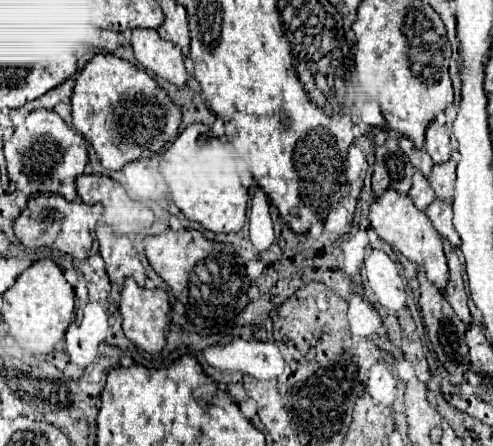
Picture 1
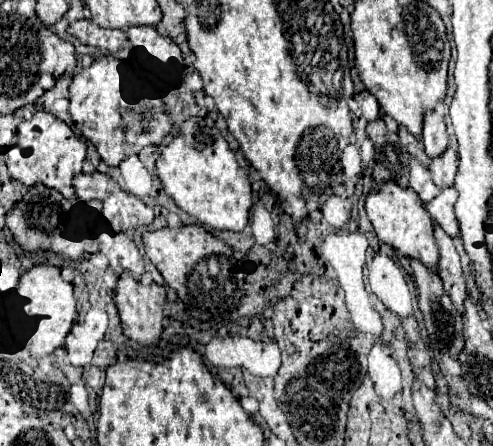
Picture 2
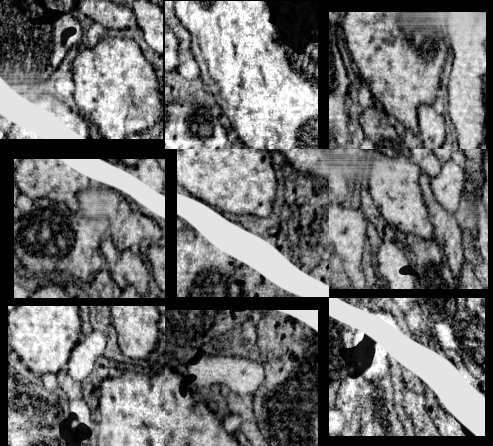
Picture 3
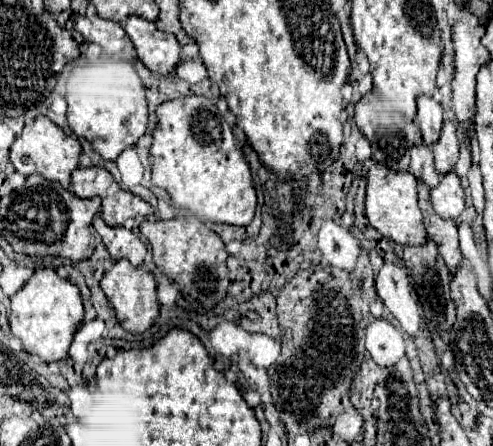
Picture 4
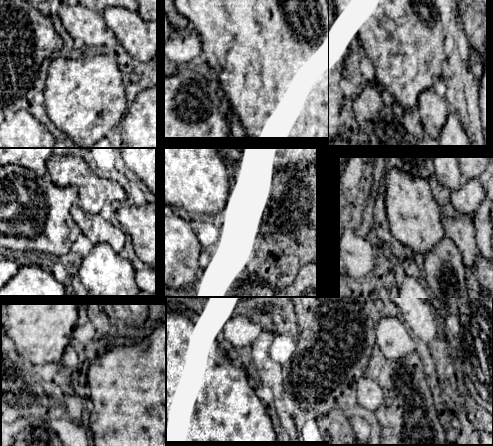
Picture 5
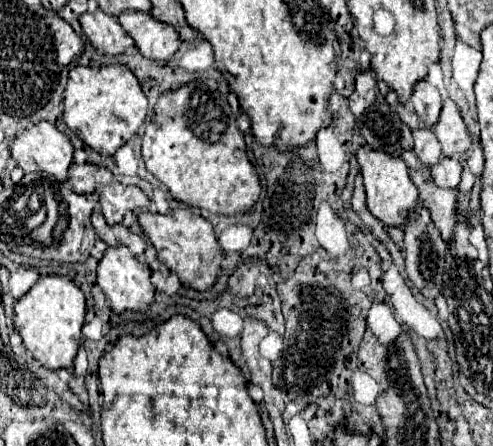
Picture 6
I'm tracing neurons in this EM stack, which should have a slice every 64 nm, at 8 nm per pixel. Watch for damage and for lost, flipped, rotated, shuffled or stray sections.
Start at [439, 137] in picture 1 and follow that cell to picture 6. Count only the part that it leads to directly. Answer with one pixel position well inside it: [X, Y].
[428, 103]

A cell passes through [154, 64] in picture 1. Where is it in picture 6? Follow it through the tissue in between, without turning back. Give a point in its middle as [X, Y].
[159, 42]

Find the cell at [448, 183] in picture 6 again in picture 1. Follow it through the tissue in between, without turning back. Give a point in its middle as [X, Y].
[440, 213]

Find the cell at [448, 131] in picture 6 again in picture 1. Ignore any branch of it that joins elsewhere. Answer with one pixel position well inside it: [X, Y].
[443, 178]

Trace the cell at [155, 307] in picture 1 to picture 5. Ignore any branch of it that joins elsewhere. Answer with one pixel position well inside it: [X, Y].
[111, 280]

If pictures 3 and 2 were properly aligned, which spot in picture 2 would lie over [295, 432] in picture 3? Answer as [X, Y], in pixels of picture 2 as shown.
[310, 414]

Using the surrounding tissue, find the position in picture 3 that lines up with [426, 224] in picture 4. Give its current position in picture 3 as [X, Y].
[427, 207]

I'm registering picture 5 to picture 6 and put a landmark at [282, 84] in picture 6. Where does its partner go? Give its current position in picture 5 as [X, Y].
[273, 67]

